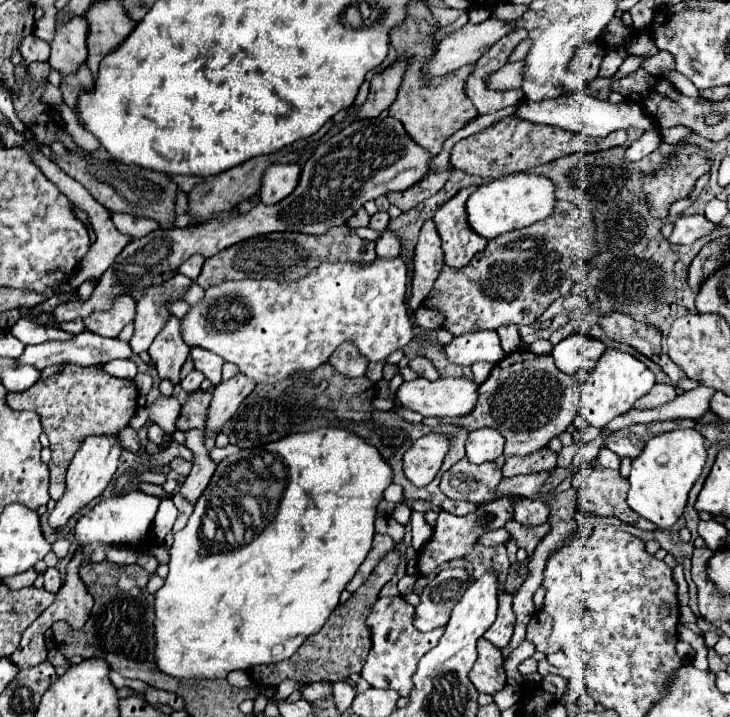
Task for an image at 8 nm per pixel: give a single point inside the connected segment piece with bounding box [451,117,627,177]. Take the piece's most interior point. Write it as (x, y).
(513, 145)

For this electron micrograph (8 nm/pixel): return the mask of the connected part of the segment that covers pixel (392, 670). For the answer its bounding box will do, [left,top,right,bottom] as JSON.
[361,595,443,697]

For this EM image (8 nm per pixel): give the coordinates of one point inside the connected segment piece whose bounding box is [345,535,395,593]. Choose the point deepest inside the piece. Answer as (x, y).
(381, 543)

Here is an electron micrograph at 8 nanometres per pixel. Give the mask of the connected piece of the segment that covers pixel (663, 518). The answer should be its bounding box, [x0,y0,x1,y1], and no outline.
[627,429,707,529]

